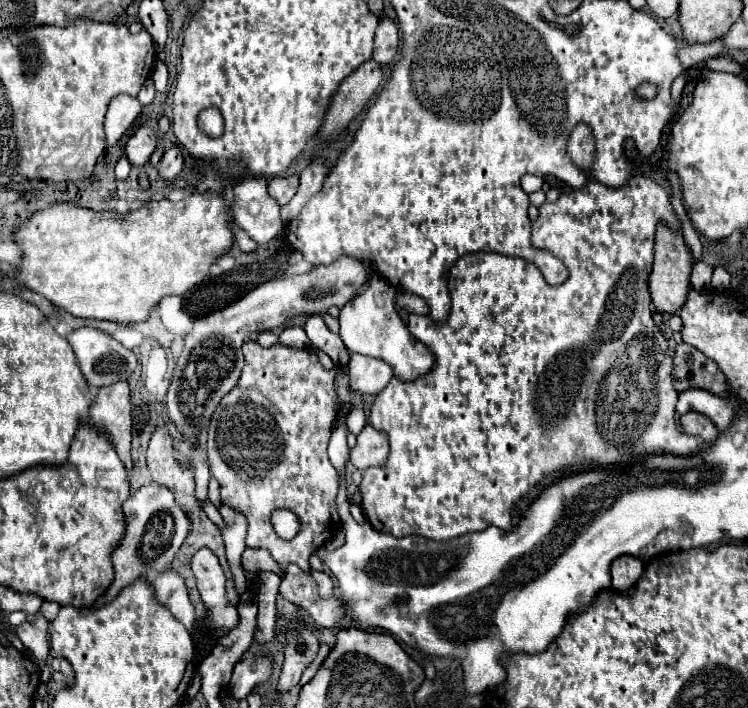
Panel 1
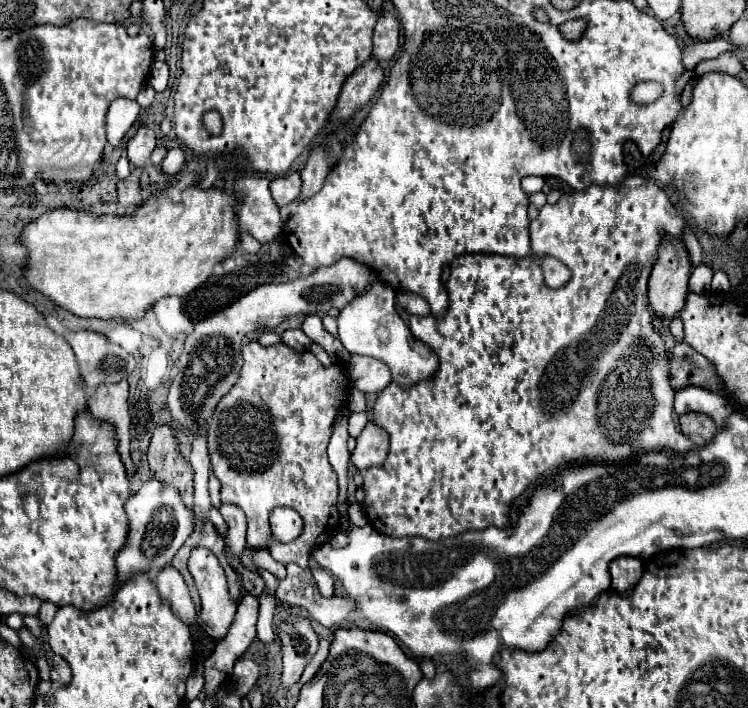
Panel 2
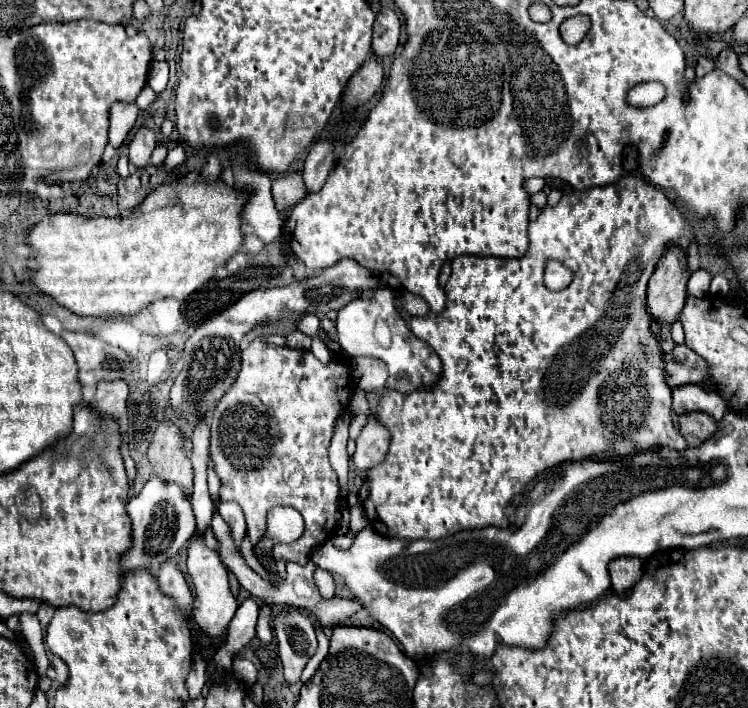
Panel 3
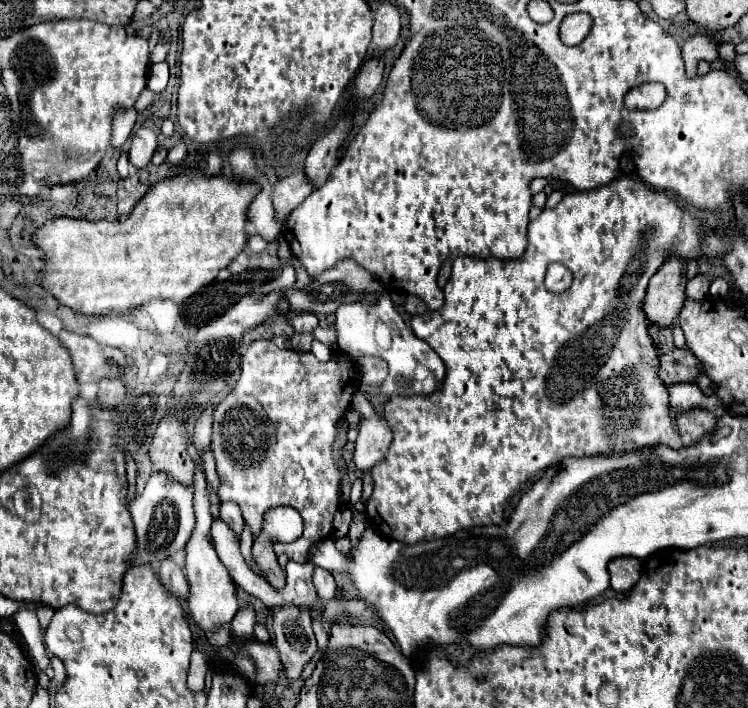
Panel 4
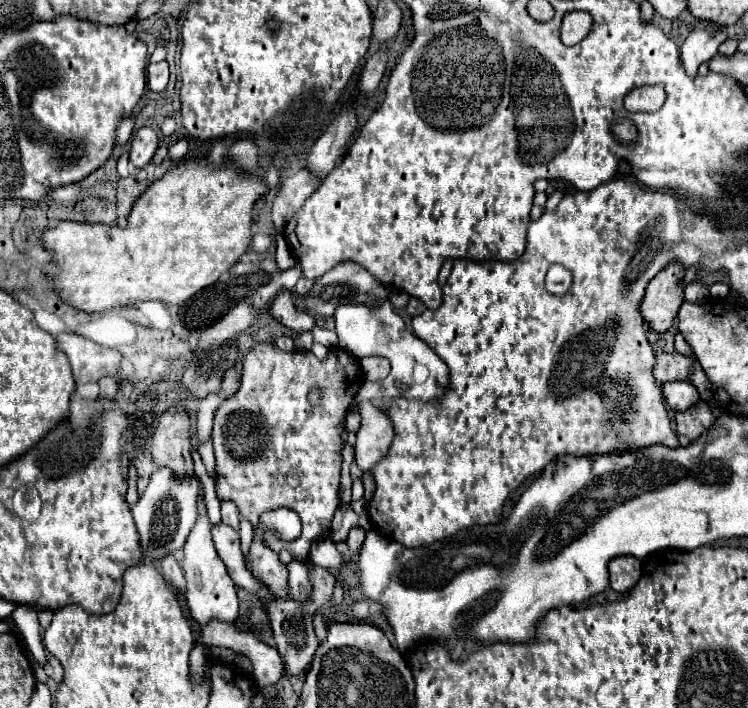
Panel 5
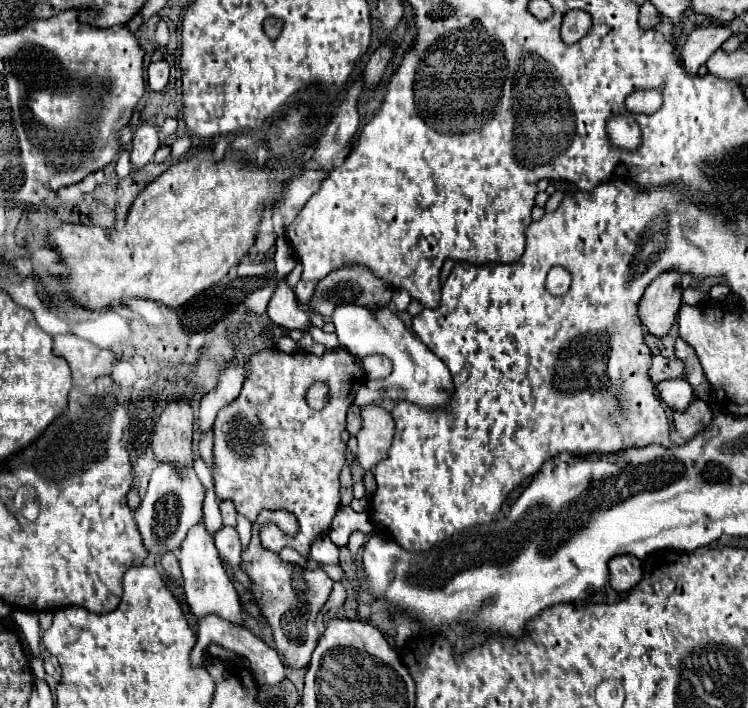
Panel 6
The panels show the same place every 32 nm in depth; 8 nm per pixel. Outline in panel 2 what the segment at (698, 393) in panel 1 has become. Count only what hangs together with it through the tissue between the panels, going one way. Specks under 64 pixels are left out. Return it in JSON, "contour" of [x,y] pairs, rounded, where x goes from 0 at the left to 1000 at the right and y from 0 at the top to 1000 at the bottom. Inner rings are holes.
{"contour":[[[920,545],[920,548],[904,551],[901,579],[906,585],[939,582],[939,585],[947,585],[960,602],[965,602],[971,596],[973,585],[979,582],[979,573],[960,554],[949,554],[949,551],[933,548],[933,545]]]}

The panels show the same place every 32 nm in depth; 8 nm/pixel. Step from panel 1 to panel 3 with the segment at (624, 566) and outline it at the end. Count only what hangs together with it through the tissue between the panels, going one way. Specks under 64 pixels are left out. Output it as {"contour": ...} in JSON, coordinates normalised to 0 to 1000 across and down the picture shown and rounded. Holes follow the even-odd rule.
{"contour":[[[824,788],[816,794],[817,831],[822,836],[837,836],[856,819],[858,791],[856,788]]]}

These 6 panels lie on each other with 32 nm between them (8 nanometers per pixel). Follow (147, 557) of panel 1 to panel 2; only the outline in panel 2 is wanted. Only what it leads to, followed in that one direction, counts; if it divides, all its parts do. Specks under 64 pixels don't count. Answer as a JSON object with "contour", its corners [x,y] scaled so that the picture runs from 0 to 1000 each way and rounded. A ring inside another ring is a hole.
{"contour":[[[198,678],[179,701],[171,703],[166,720],[174,734],[174,751],[168,774],[160,777],[155,785],[160,819],[158,825],[168,822],[182,808],[198,808],[206,816],[214,802],[230,794],[233,782],[257,754],[259,723],[241,706],[241,695],[235,695],[235,689],[230,689],[227,684],[217,684],[211,678]]]}

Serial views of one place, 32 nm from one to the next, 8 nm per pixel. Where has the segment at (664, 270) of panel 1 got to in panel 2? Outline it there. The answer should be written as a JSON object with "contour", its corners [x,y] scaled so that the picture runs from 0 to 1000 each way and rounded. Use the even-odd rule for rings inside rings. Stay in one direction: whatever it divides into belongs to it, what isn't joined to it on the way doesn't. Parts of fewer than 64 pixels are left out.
{"contour":[[[901,336],[888,339],[866,395],[866,427],[877,446],[890,452],[906,446],[917,429],[922,384],[925,376],[914,345]]]}

